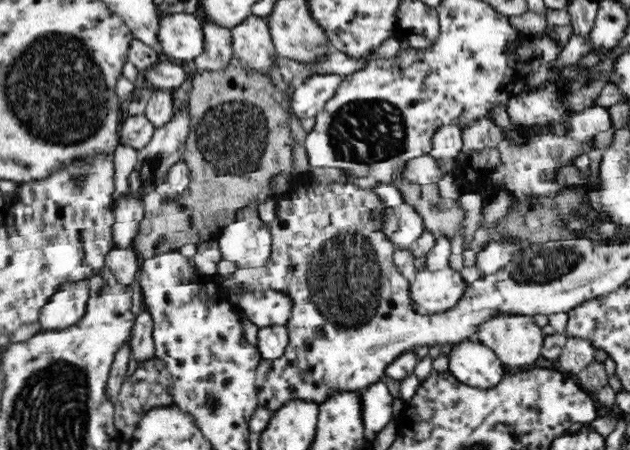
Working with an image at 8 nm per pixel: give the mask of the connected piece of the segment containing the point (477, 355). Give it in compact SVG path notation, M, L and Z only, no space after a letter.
M474 338L452 346L448 364L455 379L480 390L496 387L506 375L496 353Z

